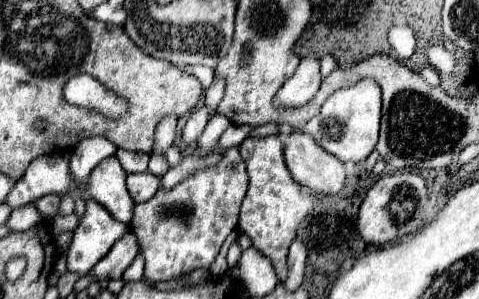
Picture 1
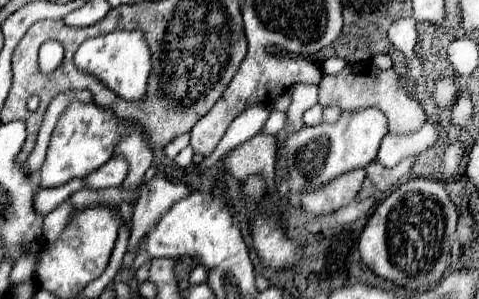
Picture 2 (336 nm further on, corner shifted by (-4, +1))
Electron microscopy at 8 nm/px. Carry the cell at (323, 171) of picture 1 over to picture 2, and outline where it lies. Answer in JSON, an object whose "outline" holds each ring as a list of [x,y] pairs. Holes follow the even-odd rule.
{"outline":[[[354,169],[350,173],[340,175],[332,183],[326,183],[320,191],[302,193],[300,201],[302,201],[304,211],[310,215],[336,213],[340,207],[344,207],[356,199],[364,177],[366,177],[364,169]]]}

